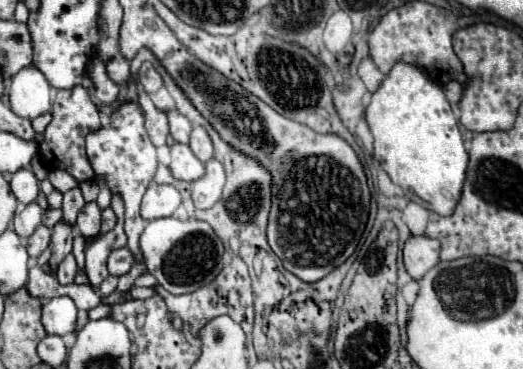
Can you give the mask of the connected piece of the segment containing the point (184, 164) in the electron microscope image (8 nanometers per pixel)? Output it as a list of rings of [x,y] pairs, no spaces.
[[[171,144],[169,146],[171,150],[171,164],[169,164],[169,170],[173,174],[173,178],[177,180],[197,180],[203,176],[205,172],[205,164],[199,162],[195,158],[195,154],[191,152],[191,148],[187,144]]]

